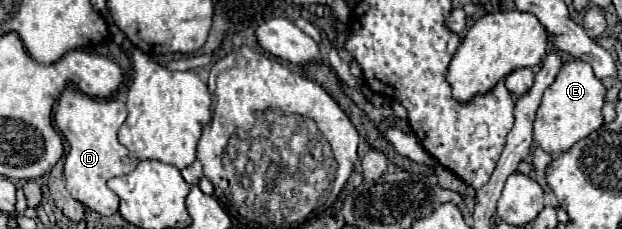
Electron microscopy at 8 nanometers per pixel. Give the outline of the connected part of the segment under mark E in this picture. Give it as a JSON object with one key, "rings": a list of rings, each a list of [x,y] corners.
{"rings":[[[568,61],[558,73],[556,81],[544,91],[540,109],[534,121],[534,141],[546,153],[562,153],[568,151],[576,141],[584,139],[592,131],[604,125],[602,107],[606,99],[606,87],[600,79],[594,77],[592,67],[586,61]]]}

